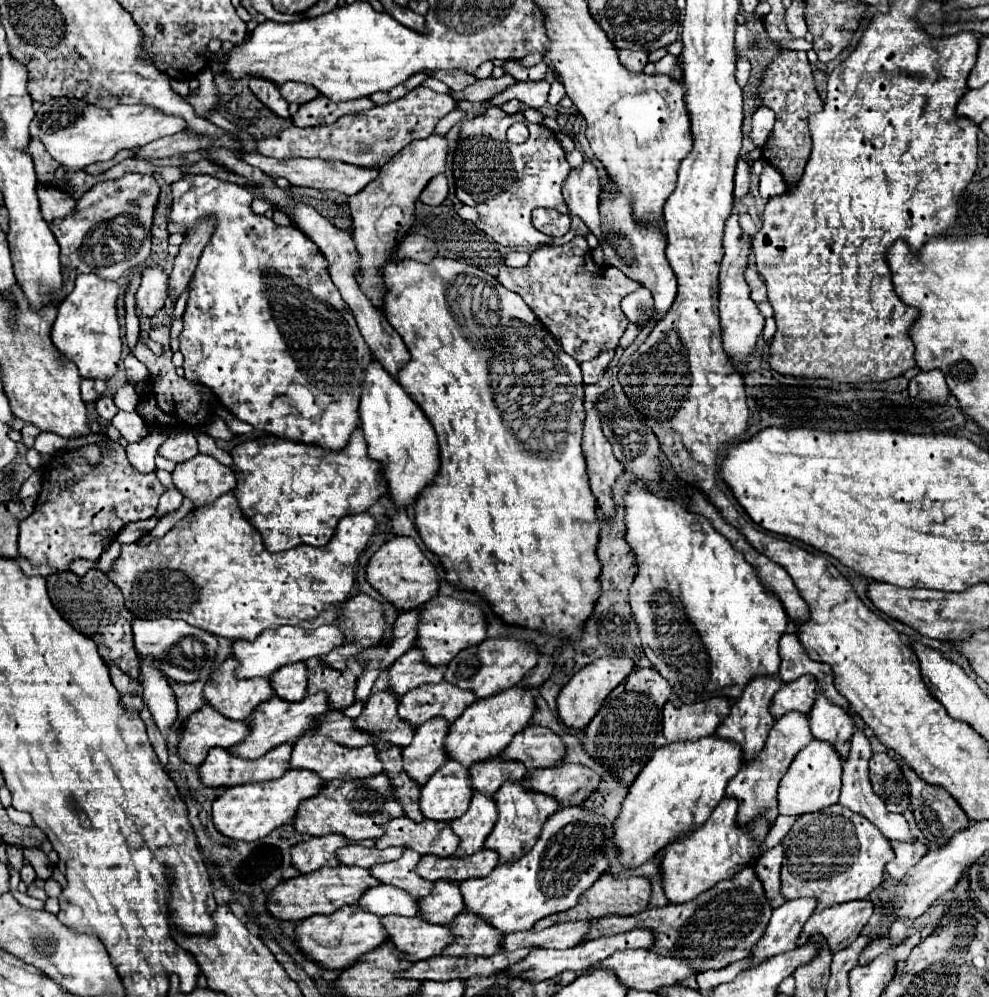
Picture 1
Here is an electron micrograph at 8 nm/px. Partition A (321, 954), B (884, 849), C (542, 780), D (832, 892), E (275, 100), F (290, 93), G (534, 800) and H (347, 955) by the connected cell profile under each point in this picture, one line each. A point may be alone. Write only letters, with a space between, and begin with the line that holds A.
A H
B D
C
E
F
G

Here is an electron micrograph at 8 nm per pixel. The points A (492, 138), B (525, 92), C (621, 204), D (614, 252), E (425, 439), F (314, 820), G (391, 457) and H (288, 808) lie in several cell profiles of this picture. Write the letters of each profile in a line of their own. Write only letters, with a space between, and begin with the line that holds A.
A
B
C D
E G
F
H

